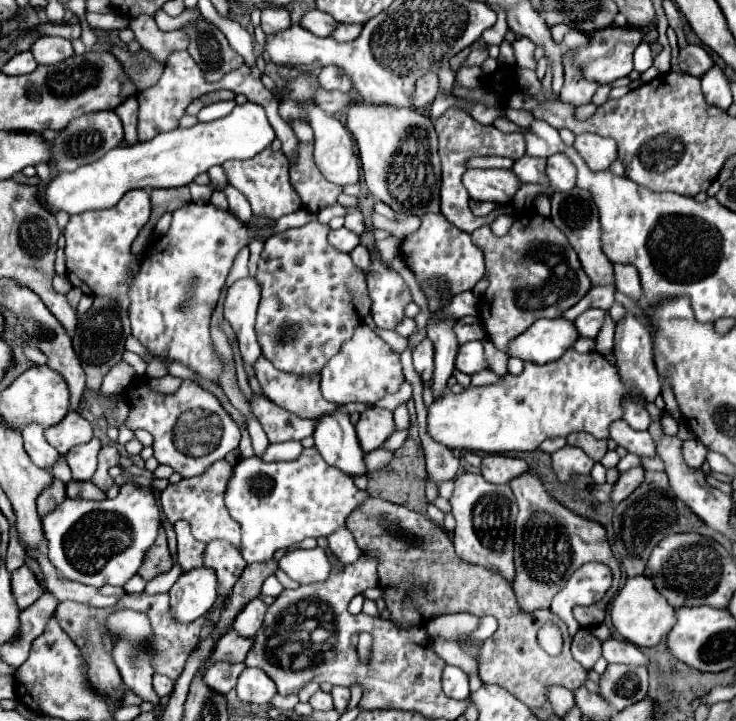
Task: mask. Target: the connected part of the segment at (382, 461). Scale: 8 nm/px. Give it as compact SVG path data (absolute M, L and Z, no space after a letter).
M384 448L372 450L372 452L366 454L366 468L368 468L368 472L378 470L378 468L384 468L384 466L390 464L392 458L394 458L394 452L392 450L384 450Z

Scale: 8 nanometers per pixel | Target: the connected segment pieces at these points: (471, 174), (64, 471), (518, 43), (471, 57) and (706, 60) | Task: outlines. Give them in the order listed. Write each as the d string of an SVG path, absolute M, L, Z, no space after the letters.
M466 170L462 184L466 186L472 200L508 204L522 182L512 170Z
M60 458L58 464L52 468L52 476L58 478L58 480L62 480L64 484L68 484L68 482L72 480L72 476L70 476L70 468L68 468L68 464L64 462L64 458Z
M518 38L518 40L514 40L512 48L514 48L514 58L516 58L516 68L536 70L536 60L534 60L534 48L536 48L536 44L530 38Z
M486 44L480 48L480 50L472 50L468 54L468 58L460 64L460 68L470 68L470 66L482 66L482 62L488 58L488 50L486 50Z
M686 46L686 48L680 48L680 54L678 54L678 68L690 76L704 76L710 68L714 66L712 58L708 56L708 52L700 46Z

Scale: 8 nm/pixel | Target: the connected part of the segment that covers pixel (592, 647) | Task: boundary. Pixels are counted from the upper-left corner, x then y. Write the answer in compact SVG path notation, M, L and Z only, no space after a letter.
M580 628L572 640L572 656L578 660L586 670L590 670L596 660L602 656L600 640L586 628Z

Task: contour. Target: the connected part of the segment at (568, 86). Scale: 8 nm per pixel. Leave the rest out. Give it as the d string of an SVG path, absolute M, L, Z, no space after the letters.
M566 52L568 60L564 60L564 86L560 92L560 100L572 106L584 106L592 102L592 96L596 94L598 86L594 82L588 82L582 78L582 74L576 72L572 66L572 56Z

